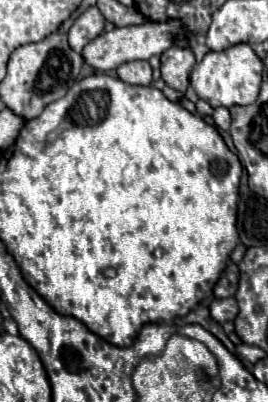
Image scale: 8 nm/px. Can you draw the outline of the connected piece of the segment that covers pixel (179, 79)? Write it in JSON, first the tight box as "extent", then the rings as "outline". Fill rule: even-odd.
{"extent":[160,48,196,92],"outline":[[[168,48],[166,52],[162,52],[160,72],[162,72],[162,80],[166,82],[166,86],[170,86],[178,92],[186,92],[188,76],[190,76],[190,70],[192,70],[194,62],[196,60],[194,60],[192,50]]]}

